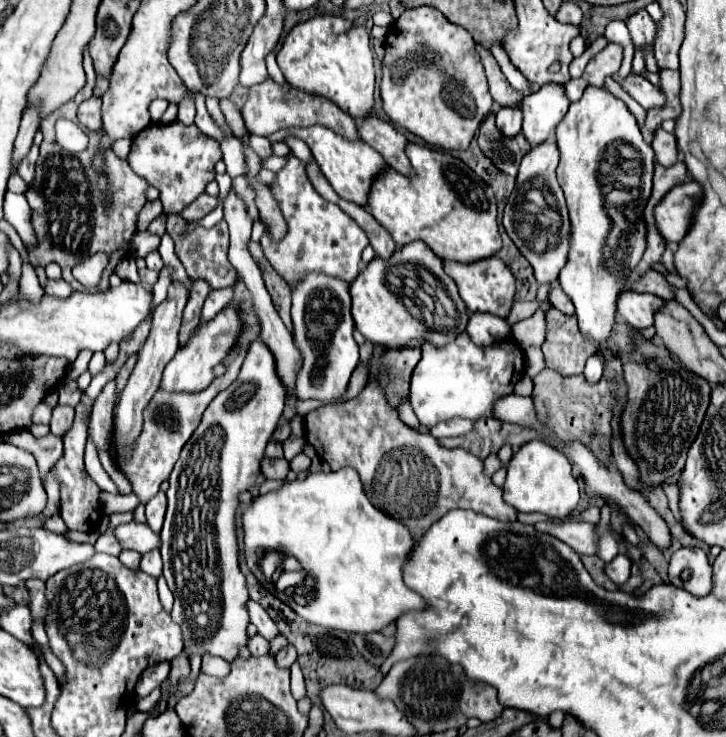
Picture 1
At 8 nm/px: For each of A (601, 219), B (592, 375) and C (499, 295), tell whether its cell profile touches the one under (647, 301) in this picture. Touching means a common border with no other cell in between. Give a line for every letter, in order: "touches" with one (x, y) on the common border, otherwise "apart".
A: touches (616, 305)
B: apart
C: apart

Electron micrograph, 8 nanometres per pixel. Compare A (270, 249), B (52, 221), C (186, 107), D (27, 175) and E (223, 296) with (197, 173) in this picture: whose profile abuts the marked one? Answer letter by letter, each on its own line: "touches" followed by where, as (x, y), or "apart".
A: apart
B: touches (136, 173)
C: touches (184, 123)
D: apart
E: apart

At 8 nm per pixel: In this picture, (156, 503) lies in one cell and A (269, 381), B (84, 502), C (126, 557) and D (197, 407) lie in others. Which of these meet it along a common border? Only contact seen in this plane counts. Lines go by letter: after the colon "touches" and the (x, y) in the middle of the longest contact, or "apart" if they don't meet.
A: touches (165, 512)
B: apart
C: apart
D: touches (152, 497)

